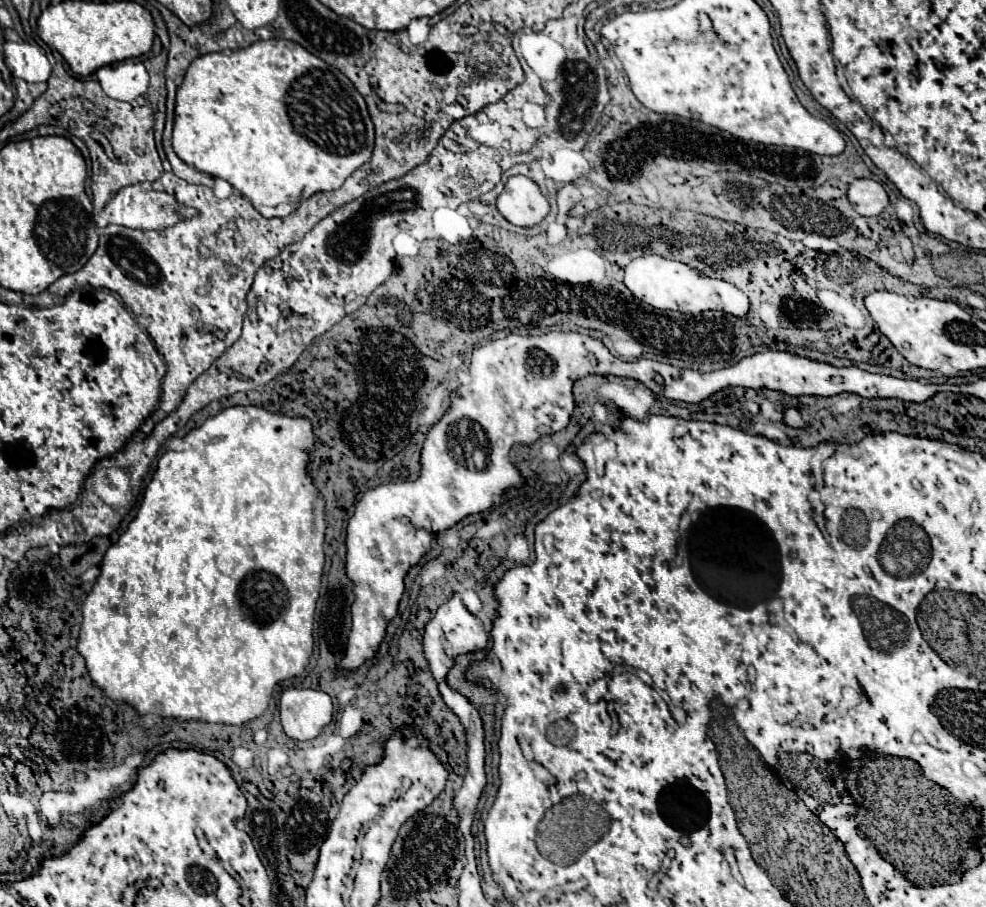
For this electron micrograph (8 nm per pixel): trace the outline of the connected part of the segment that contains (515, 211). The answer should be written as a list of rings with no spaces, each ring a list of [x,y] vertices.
[[[513,175],[497,197],[497,209],[509,223],[531,227],[549,213],[549,201],[535,181],[525,175]]]

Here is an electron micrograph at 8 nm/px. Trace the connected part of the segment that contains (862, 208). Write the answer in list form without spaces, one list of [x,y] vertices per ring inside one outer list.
[[[855,179],[849,185],[847,197],[853,209],[863,217],[875,217],[883,213],[883,209],[889,205],[889,197],[885,189],[873,179]]]

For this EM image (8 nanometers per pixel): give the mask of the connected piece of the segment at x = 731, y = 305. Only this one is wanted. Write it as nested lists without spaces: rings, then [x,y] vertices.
[[[651,253],[651,255],[633,259],[625,267],[625,285],[637,299],[641,299],[643,303],[655,309],[671,309],[671,311],[693,313],[693,315],[699,311],[715,309],[715,311],[725,311],[735,317],[745,317],[749,311],[749,299],[735,285],[723,279],[707,277],[701,271],[689,267],[687,263],[673,261],[663,255]]]

